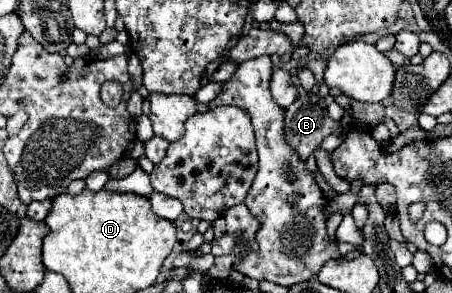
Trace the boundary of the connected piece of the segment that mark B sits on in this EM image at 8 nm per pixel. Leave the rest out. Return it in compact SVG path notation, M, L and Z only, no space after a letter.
M317 90L301 92L285 110L285 138L301 158L309 158L321 142L339 128L327 114L327 104Z

